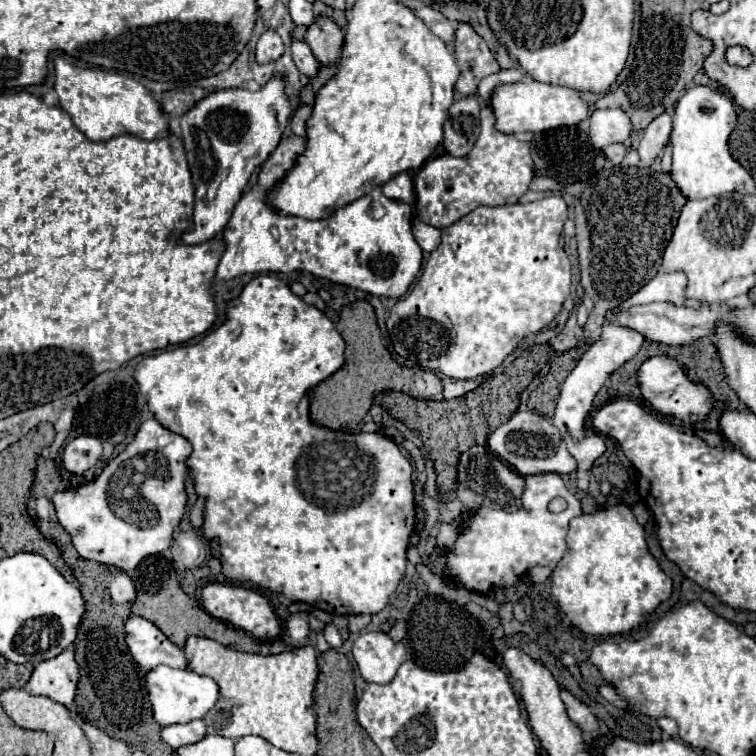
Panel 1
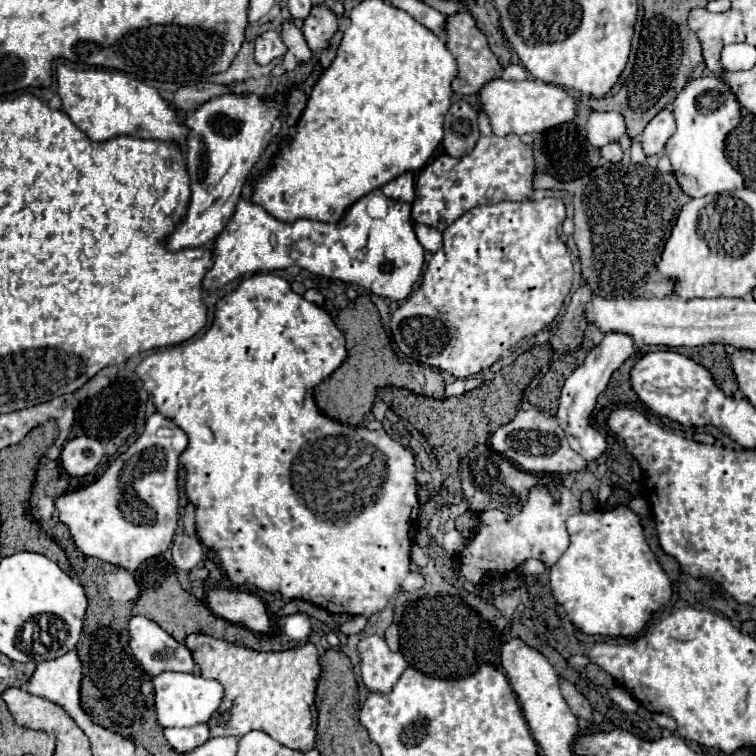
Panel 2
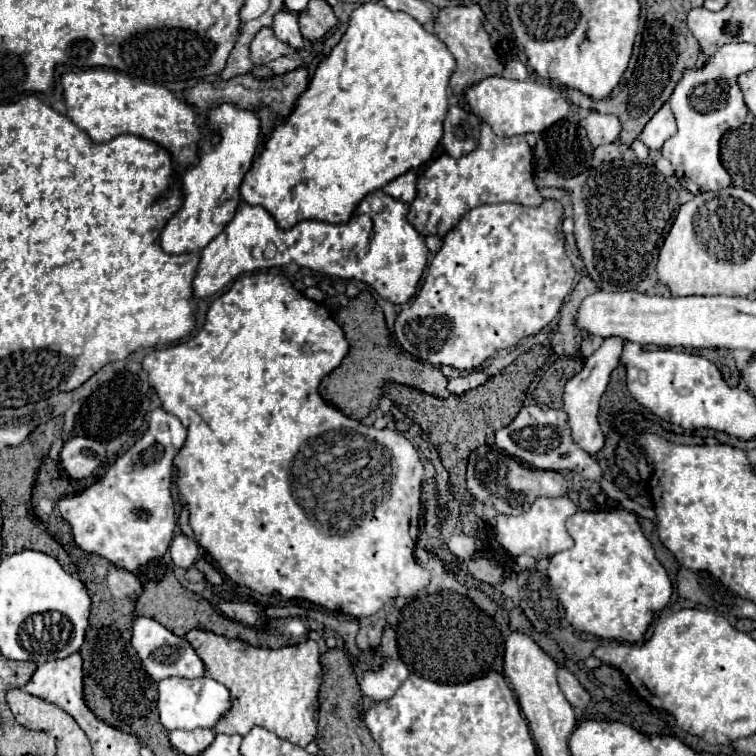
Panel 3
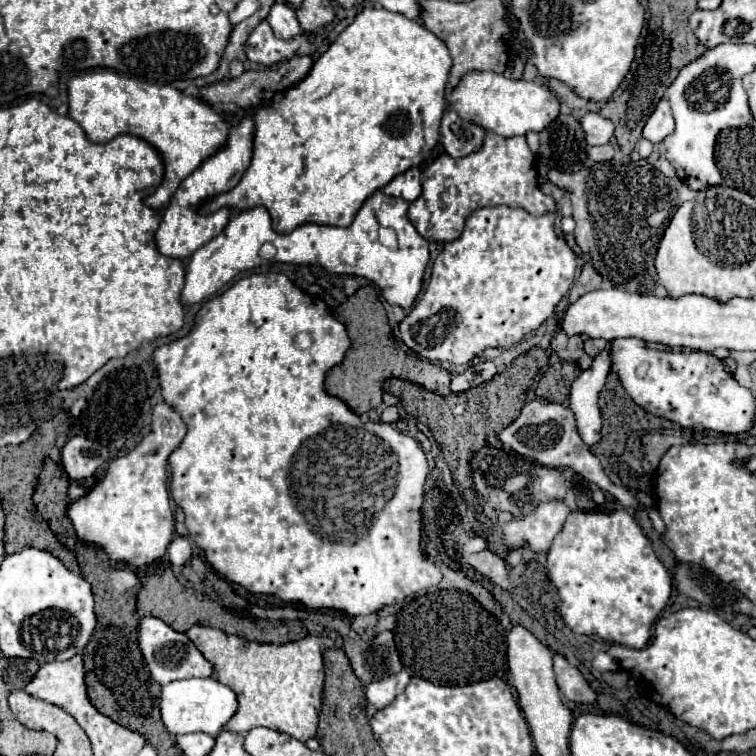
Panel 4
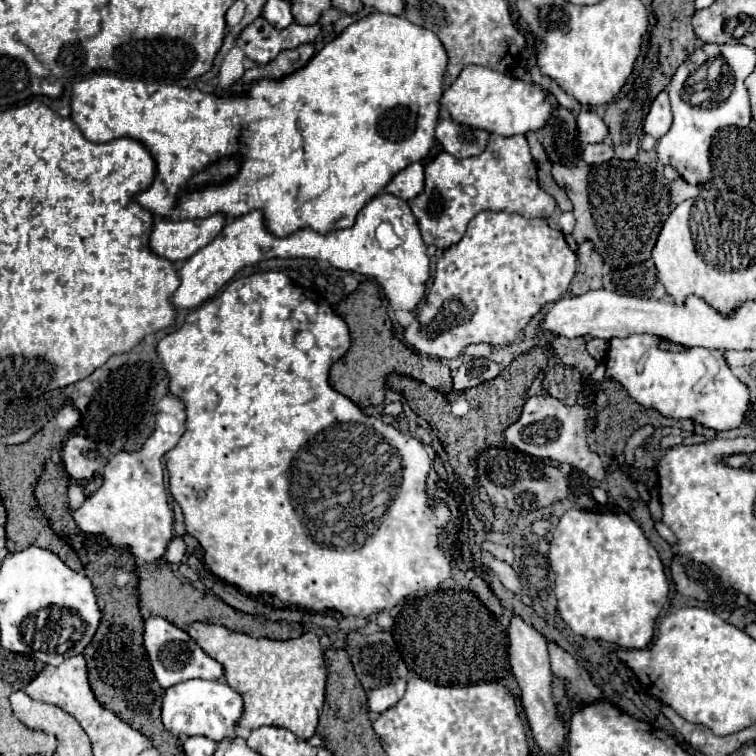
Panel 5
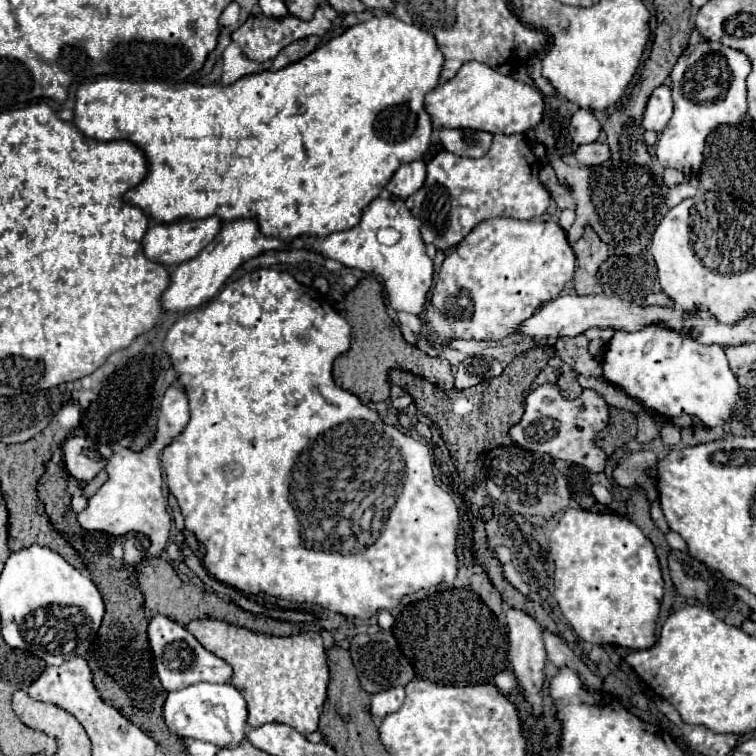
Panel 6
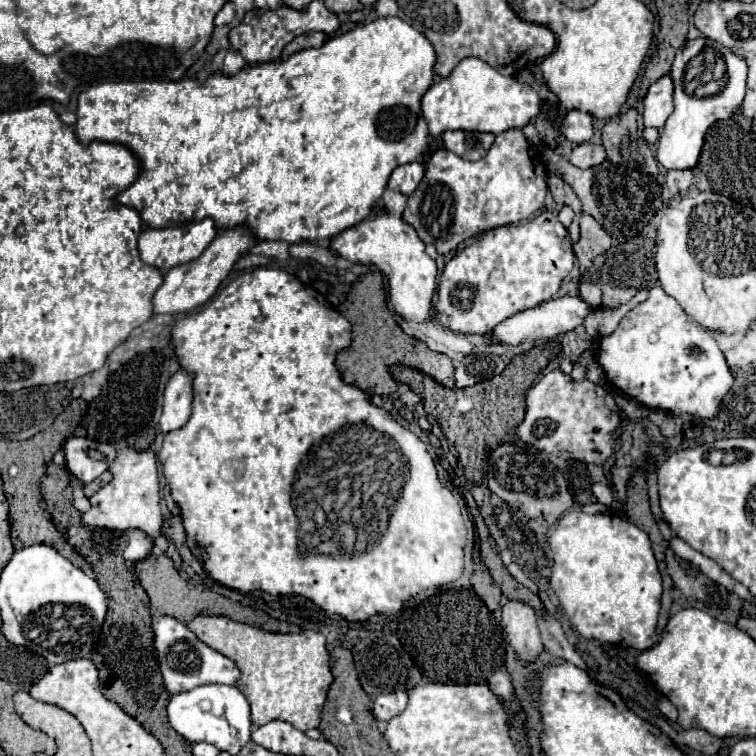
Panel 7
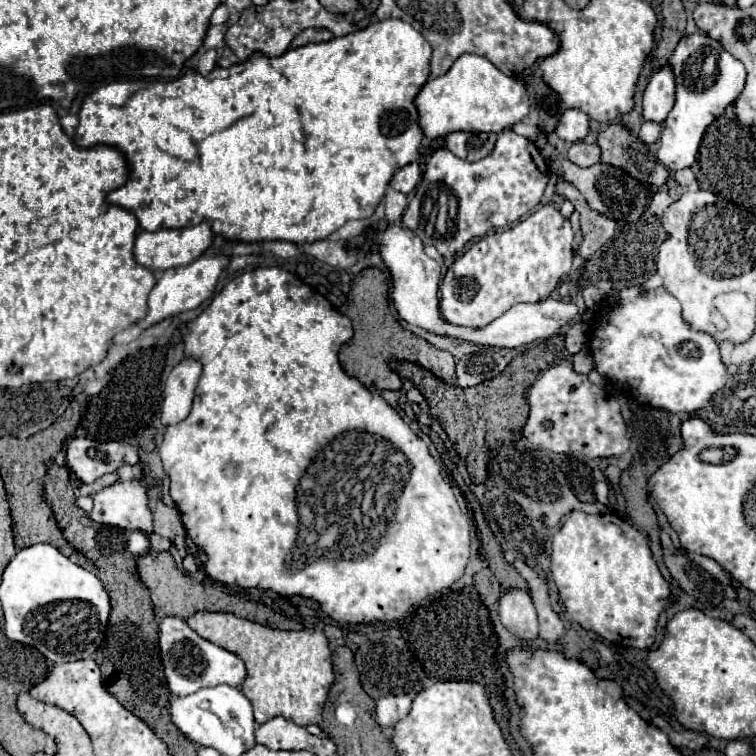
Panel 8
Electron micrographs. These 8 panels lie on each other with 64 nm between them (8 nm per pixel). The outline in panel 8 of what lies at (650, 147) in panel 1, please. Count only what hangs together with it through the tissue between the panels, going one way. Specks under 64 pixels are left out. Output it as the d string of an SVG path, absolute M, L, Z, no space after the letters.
M670 66L656 70L644 92L644 120L662 124L674 106L674 74Z

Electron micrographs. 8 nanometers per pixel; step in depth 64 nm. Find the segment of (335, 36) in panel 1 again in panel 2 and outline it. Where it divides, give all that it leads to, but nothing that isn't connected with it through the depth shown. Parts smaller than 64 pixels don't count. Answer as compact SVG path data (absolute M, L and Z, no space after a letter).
M314 6L302 26L302 34L312 52L326 50L336 32L338 32L338 18L324 6Z

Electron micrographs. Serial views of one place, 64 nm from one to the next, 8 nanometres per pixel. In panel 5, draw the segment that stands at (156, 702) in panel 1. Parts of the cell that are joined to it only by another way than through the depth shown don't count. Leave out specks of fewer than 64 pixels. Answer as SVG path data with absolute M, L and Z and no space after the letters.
M188 680L166 688L162 724L174 736L208 736L216 742L236 736L236 720L242 714L242 698L224 680Z

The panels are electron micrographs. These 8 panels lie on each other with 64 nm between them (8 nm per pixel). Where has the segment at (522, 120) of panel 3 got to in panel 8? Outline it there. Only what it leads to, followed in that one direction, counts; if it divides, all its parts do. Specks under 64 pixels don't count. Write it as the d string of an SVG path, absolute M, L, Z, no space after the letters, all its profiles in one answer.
M462 54L444 76L424 84L416 96L416 108L426 138L446 136L456 130L498 134L504 128L522 122L532 108L532 100L522 82L502 74L490 60L476 54Z

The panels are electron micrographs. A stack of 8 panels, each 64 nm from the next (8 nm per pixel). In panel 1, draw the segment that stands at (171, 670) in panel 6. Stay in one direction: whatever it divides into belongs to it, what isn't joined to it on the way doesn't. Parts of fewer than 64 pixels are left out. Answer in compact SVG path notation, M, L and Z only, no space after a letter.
M130 616L124 624L126 628L126 646L144 670L150 670L158 664L172 668L186 668L186 658L182 648L172 644L152 622L142 616Z

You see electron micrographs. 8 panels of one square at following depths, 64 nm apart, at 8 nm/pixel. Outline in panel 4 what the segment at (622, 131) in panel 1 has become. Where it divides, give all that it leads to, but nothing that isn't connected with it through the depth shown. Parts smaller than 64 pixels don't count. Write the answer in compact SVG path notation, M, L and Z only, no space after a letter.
M588 112L580 120L584 132L586 132L586 142L588 146L598 146L598 144L608 144L610 138L614 136L614 122L608 118L602 118L598 112Z

